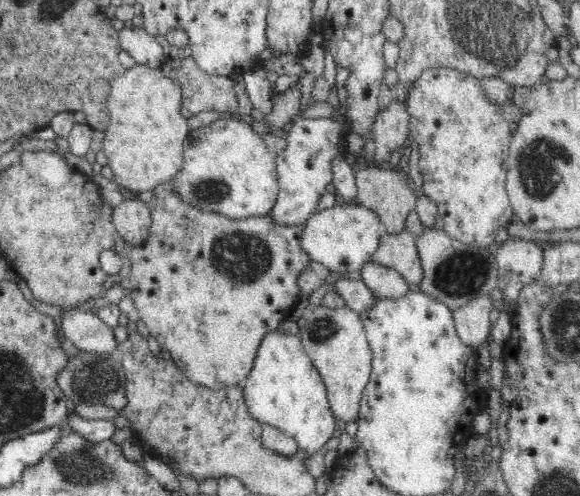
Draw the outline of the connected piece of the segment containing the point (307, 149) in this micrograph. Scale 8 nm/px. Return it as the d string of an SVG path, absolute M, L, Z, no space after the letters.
M296 117L286 128L286 147L276 157L278 195L269 216L287 226L303 225L310 215L318 211L319 199L326 194L327 185L333 181L331 161L349 155L343 146L343 137L349 124L346 121L319 117L317 119Z

